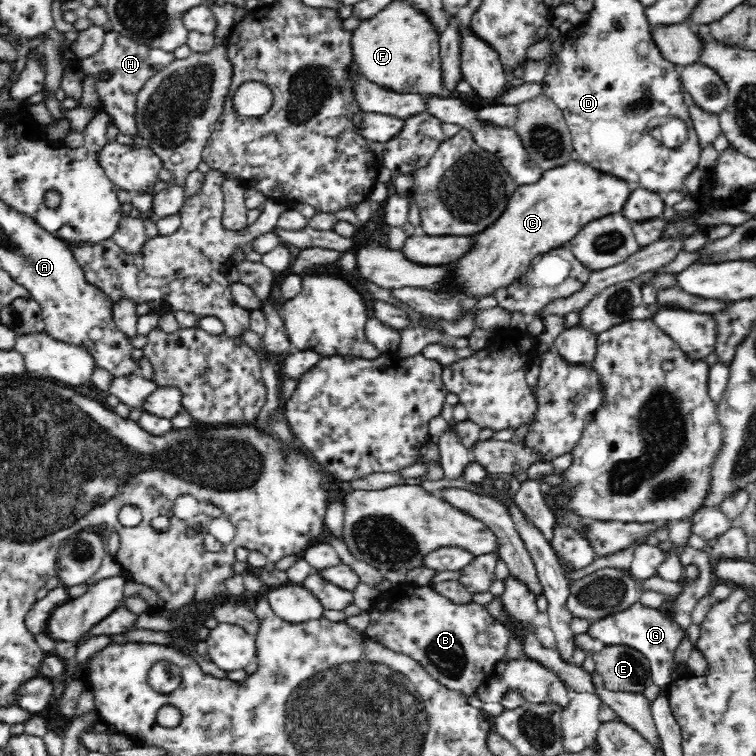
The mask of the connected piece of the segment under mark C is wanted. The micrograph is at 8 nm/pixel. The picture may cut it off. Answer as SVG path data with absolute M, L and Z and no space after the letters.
M571 160L544 171L538 182L518 185L502 214L484 230L472 234L472 250L446 264L450 272L442 280L438 294L442 297L484 298L496 289L510 286L530 266L536 254L566 245L580 229L604 215L618 213L628 200L629 185L603 174L583 161Z

